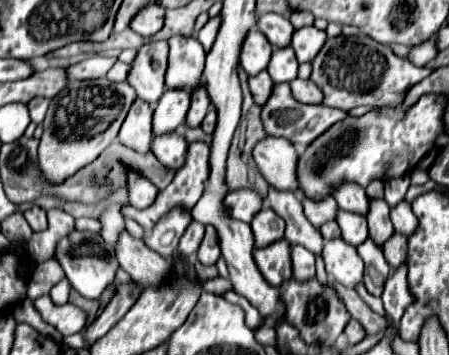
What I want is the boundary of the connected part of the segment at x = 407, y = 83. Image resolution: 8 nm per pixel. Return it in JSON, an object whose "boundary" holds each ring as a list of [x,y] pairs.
{"boundary":[[[359,34],[329,38],[321,48],[321,54],[317,54],[313,60],[311,78],[317,82],[317,86],[321,86],[325,94],[323,104],[347,112],[355,106],[397,106],[403,102],[407,90],[429,76],[429,72],[429,68],[417,68],[405,58],[395,56],[389,46]]]}

